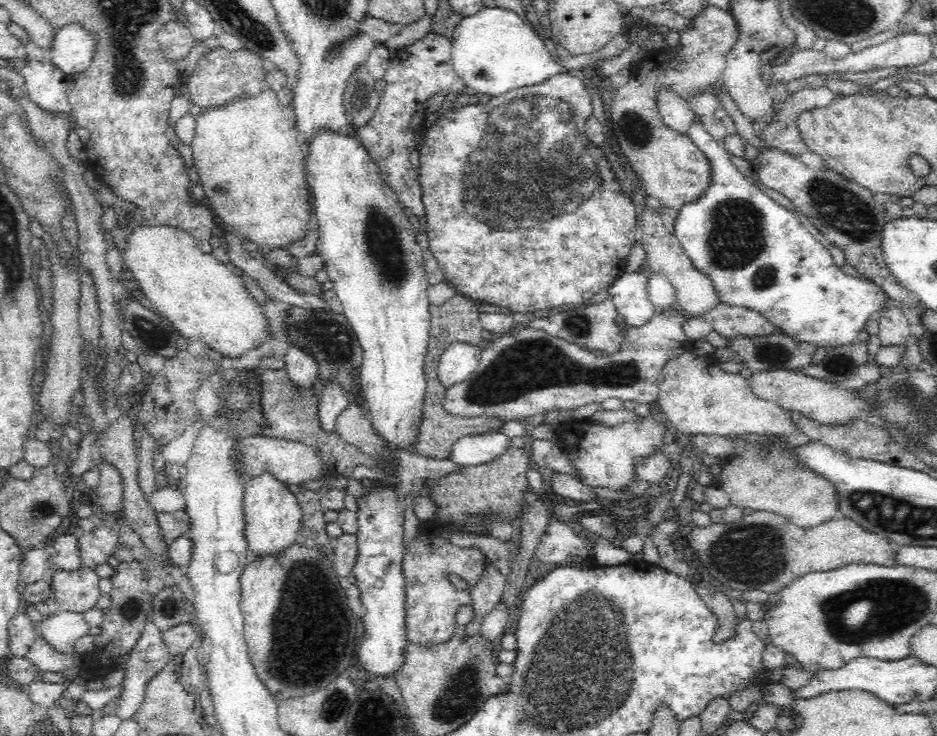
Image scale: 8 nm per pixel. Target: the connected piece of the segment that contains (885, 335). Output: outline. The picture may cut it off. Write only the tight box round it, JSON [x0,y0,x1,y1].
[879,307,910,347]

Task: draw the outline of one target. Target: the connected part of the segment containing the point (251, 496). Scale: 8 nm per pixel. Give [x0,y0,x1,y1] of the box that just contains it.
[243,473,301,556]

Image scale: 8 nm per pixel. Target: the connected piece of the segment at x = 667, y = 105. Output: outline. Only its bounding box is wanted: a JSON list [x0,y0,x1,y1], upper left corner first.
[658,91,697,136]

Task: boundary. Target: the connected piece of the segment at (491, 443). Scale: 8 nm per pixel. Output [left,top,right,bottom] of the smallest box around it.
[448,431,508,467]

